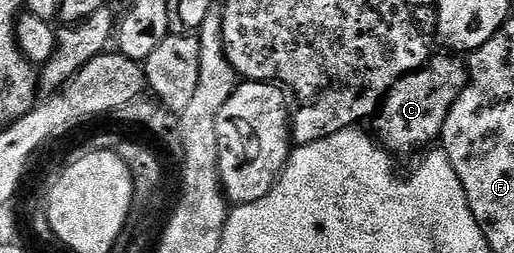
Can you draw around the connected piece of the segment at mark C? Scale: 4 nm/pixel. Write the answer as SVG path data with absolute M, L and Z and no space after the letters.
M435 54L420 70L408 73L403 79L396 81L396 85L392 85L392 89L382 100L373 120L373 130L378 141L398 157L410 155L421 147L429 148L429 143L441 136L452 105L461 99L462 90L467 86L467 64L450 55Z

